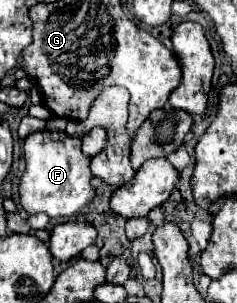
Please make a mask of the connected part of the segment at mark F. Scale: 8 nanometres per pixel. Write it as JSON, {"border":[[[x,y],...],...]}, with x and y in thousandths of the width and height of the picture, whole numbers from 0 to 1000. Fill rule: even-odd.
{"border":[[[186,426],[110,452],[110,564],[84,591],[84,677],[118,710],[194,703],[211,723],[295,716],[397,657],[405,630],[380,611],[380,518],[346,505],[338,479],[346,465],[329,452],[295,452],[270,432]]]}

